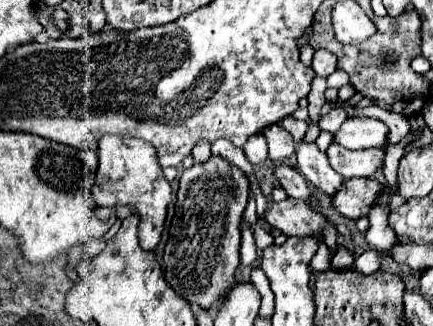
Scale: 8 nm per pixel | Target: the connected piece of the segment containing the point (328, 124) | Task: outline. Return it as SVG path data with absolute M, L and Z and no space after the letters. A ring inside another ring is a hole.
M332 108L328 114L322 116L322 120L318 122L318 126L320 126L320 130L326 130L326 132L332 132L334 134L342 126L342 122L346 118L348 116L346 116L346 112L342 108Z

